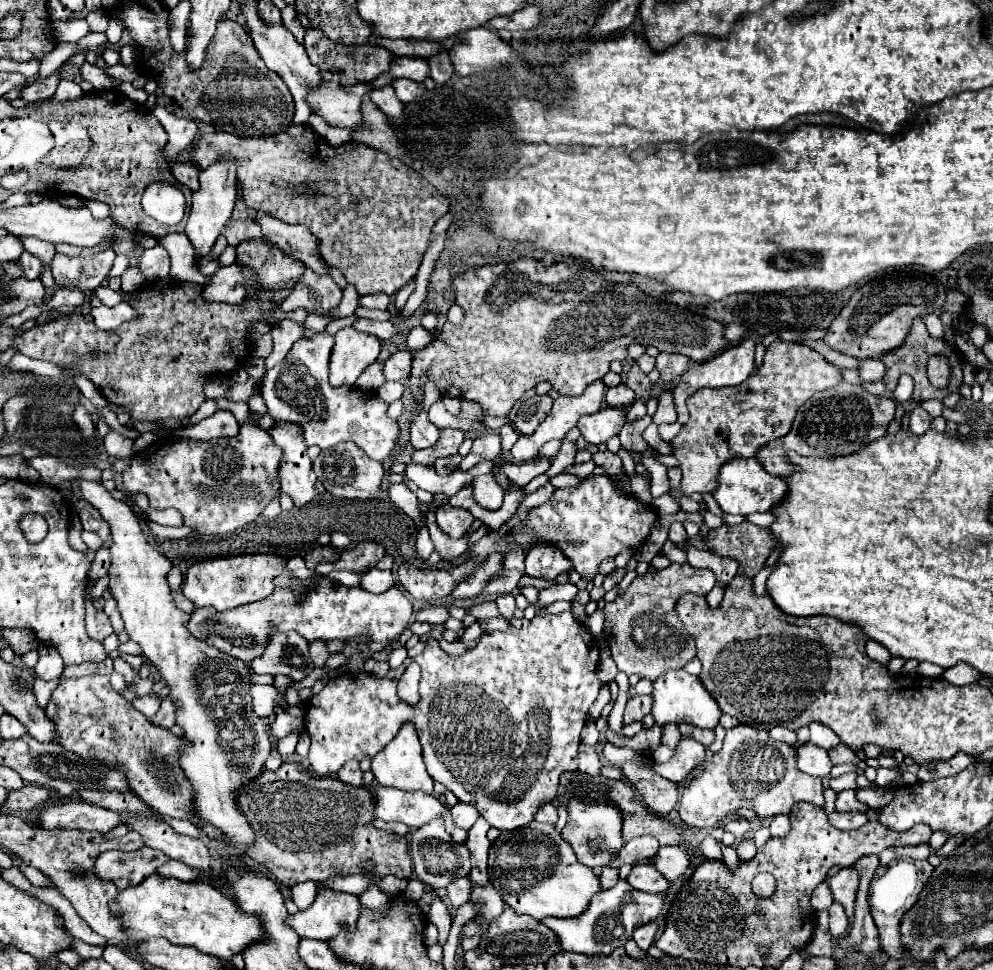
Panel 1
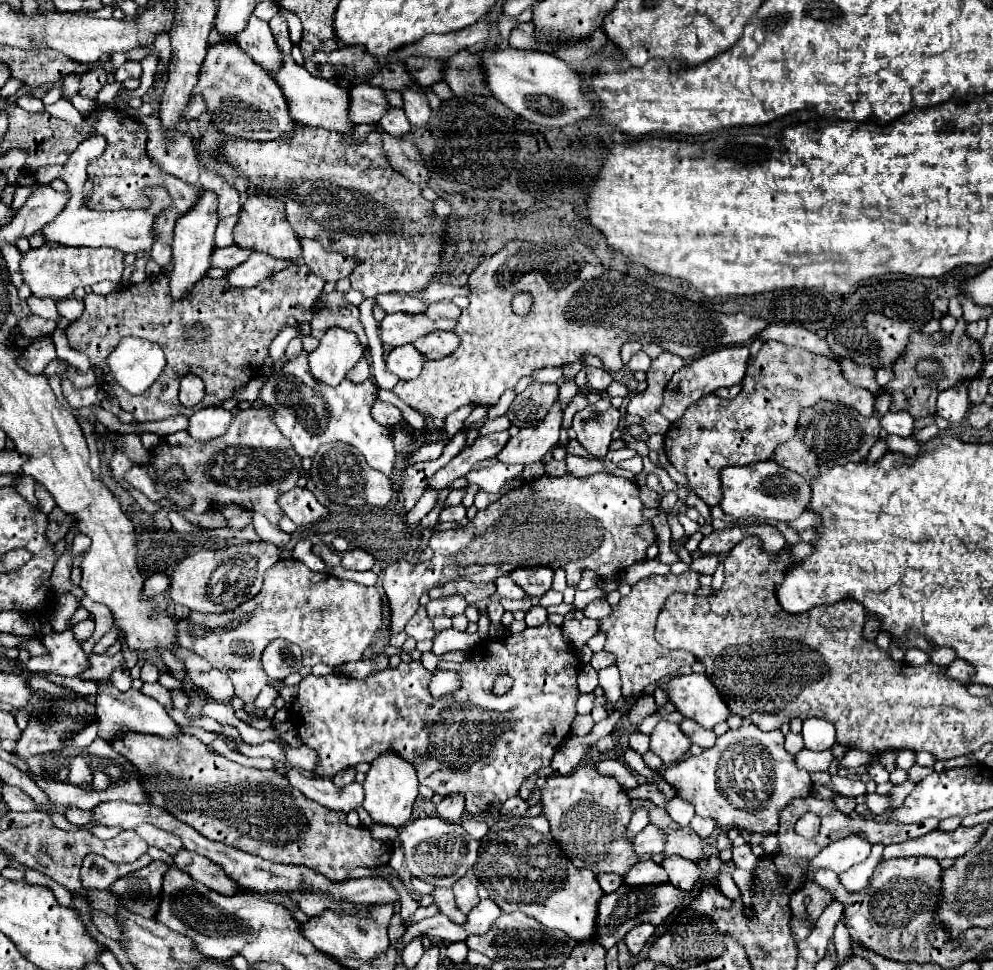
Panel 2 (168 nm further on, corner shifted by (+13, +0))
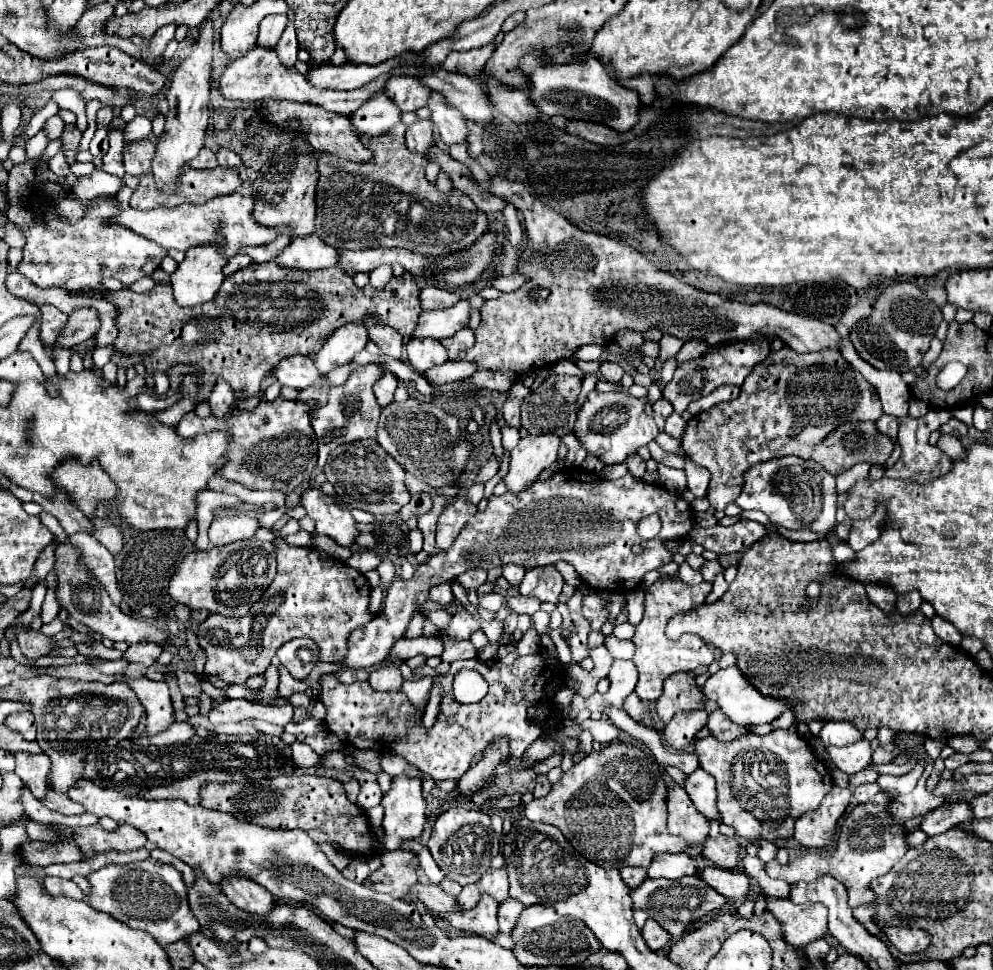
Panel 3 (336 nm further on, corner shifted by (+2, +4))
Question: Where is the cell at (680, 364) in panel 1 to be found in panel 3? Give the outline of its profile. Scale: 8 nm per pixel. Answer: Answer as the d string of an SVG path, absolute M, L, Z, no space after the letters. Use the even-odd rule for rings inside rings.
M688 340L680 352L676 354L676 364L682 366L682 362L690 362L690 358L698 358L706 352L706 342L702 340Z

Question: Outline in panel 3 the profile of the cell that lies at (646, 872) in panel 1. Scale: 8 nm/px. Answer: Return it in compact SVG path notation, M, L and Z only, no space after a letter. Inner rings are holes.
M684 852L678 854L656 854L650 868L648 868L648 878L668 878L668 880L678 880L682 876L694 874L696 872L696 860L690 858Z

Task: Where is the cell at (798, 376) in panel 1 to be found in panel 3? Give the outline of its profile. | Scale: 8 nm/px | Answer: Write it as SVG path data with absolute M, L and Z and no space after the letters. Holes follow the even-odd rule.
M782 346L778 352L770 352L764 362L754 366L742 384L742 392L736 400L720 402L706 412L692 416L686 424L686 432L682 436L682 450L686 456L706 468L710 472L708 500L714 510L724 510L730 502L734 502L742 490L744 478L742 474L756 462L782 458L782 456L798 456L808 460L812 454L812 446L822 442L826 434L842 422L876 422L882 416L882 404L878 392L870 382L862 378L836 348L818 350L810 354L798 354L788 346Z

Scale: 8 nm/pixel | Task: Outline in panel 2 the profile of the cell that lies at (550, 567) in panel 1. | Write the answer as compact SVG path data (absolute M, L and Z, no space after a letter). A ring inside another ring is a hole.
M535 566L535 568L519 568L509 574L517 586L523 588L523 592L529 598L541 598L551 588L553 570L547 566Z

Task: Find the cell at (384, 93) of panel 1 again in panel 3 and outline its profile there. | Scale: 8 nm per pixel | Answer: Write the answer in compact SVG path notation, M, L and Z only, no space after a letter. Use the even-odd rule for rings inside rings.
M416 120L406 128L406 146L412 152L426 154L426 150L432 146L432 124L430 120Z

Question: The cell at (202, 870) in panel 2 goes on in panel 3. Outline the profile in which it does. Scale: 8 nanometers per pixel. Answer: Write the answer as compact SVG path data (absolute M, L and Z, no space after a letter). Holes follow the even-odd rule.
M238 874L226 876L220 882L220 888L244 912L266 914L266 912L270 912L270 908L274 904L272 894L264 886L258 886L250 878L244 878L244 876L238 876Z

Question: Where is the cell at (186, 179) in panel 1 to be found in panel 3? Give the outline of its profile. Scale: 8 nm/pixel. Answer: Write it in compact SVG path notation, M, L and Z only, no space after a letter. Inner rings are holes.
M202 148L200 150L200 154L194 158L194 160L190 160L190 166L192 168L198 168L198 170L206 170L206 168L216 168L218 166L218 162L216 162L216 154L210 150L210 148Z

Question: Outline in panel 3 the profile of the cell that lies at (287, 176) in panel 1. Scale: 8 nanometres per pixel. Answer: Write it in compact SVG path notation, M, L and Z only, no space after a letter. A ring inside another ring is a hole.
M390 130L390 134L382 134L376 138L360 136L360 142L372 150L370 162L348 162L342 158L334 158L330 154L318 154L318 184L316 184L316 218L320 224L320 238L334 246L336 250L362 250L362 248L380 248L380 246L398 246L408 248L414 254L422 254L432 262L458 254L458 250L466 250L472 246L486 230L488 218L480 212L474 202L458 192L450 190L440 194L434 186L430 186L424 178L424 168L428 164L426 156L414 154L406 148L404 130Z

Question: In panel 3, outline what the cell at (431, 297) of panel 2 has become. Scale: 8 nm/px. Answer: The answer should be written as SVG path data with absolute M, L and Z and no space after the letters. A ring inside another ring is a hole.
M513 273L509 276L499 276L491 281L491 286L498 289L502 293L509 293L517 290L526 282L527 276L522 276L517 273Z

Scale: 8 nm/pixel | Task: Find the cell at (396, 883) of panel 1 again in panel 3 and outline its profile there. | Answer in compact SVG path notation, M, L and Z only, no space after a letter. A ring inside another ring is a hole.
M482 894L478 906L470 912L435 912L434 916L448 920L454 928L460 928L460 930L466 930L476 936L484 936L484 938L492 940L498 934L496 908L498 908L498 902L494 902L494 898Z

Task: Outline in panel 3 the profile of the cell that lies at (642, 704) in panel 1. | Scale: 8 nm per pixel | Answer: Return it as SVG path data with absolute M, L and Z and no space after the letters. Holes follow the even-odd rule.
M694 672L672 674L670 678L666 678L662 696L656 702L656 714L664 724L670 722L670 718L678 712L700 710L704 706L702 692L694 684L694 678Z

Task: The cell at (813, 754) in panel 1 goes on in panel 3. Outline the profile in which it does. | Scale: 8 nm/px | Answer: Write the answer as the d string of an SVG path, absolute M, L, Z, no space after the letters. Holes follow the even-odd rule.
M860 740L860 742L854 742L850 746L844 746L844 748L830 746L828 756L846 774L856 774L872 762L870 760L872 752L870 752L870 742L868 740Z

